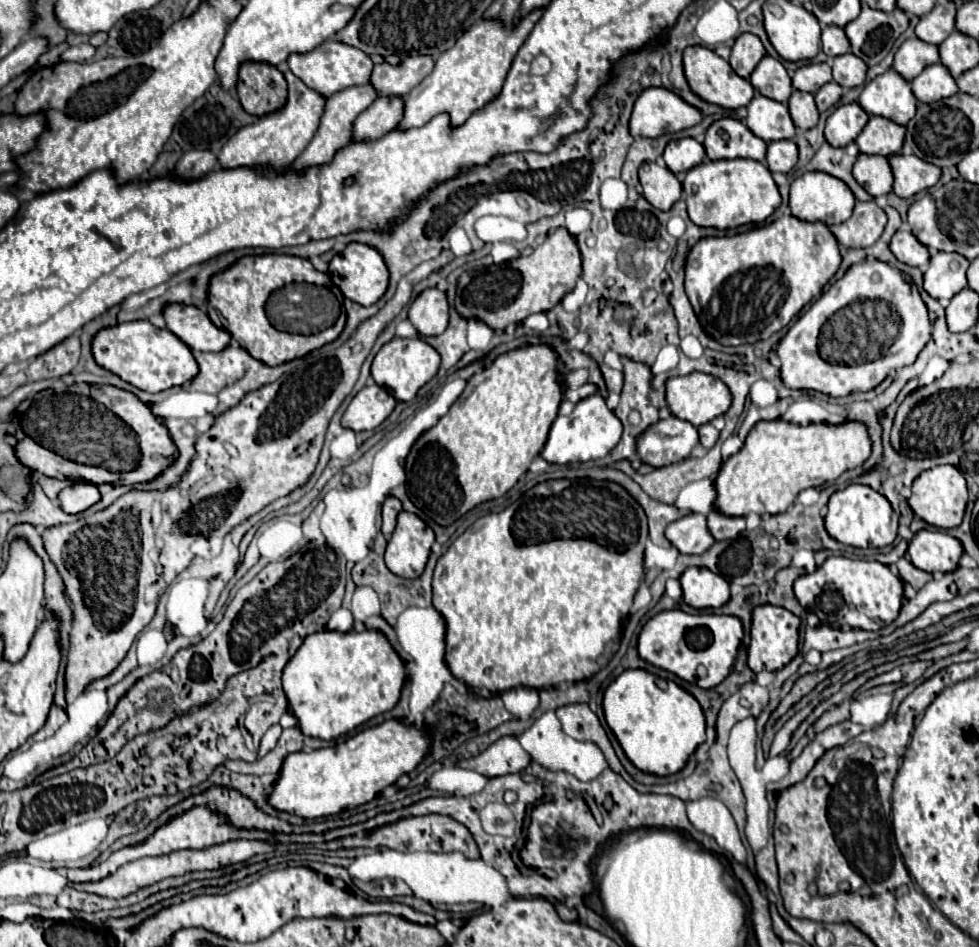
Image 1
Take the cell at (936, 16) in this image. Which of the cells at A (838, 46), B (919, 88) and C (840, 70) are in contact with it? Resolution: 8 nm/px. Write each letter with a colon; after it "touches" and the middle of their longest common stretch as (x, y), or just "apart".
A: apart
B: apart
C: apart

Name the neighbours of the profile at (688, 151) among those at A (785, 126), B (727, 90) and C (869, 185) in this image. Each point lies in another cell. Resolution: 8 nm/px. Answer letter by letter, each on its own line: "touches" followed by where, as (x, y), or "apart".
A: apart
B: apart
C: apart

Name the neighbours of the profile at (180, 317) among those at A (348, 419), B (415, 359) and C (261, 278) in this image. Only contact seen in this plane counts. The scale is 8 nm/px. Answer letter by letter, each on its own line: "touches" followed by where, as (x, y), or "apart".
A: apart
B: apart
C: touches (216, 325)

